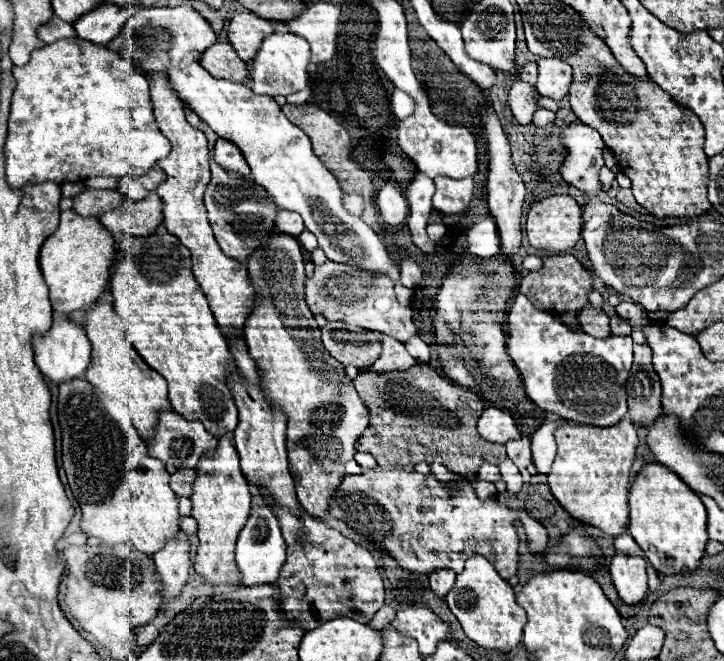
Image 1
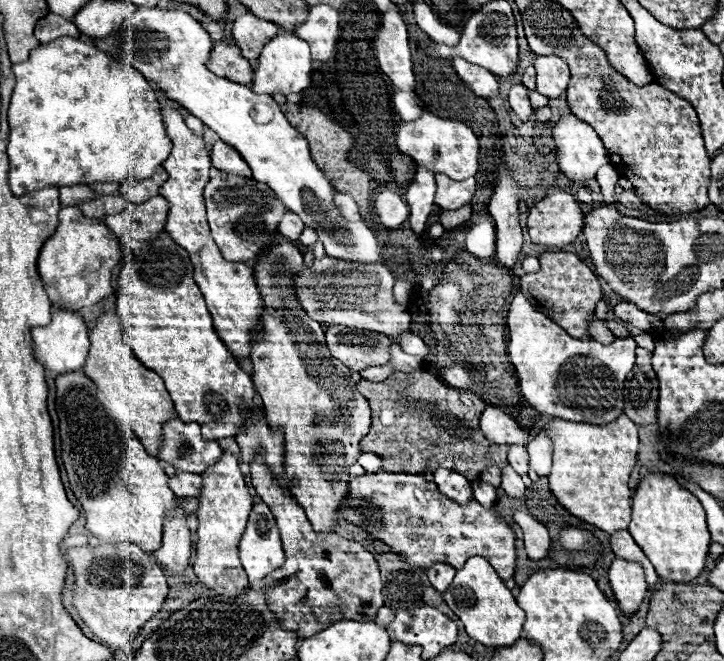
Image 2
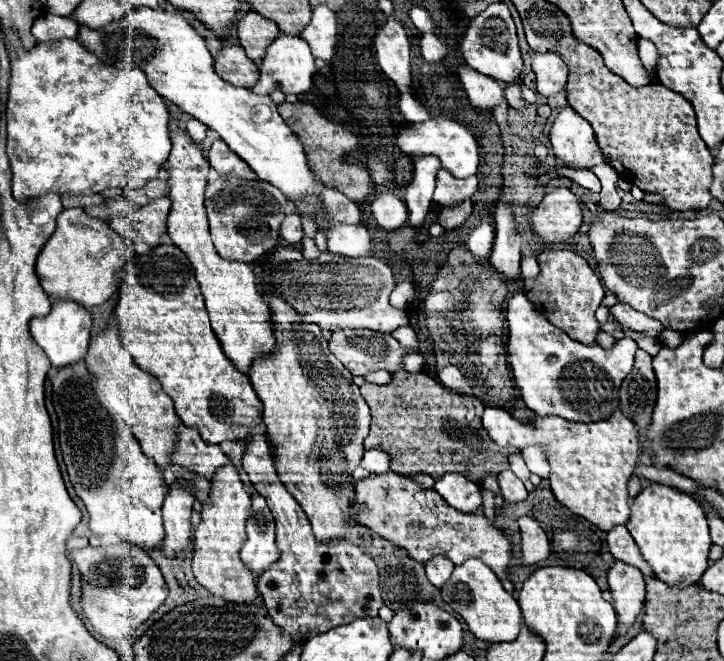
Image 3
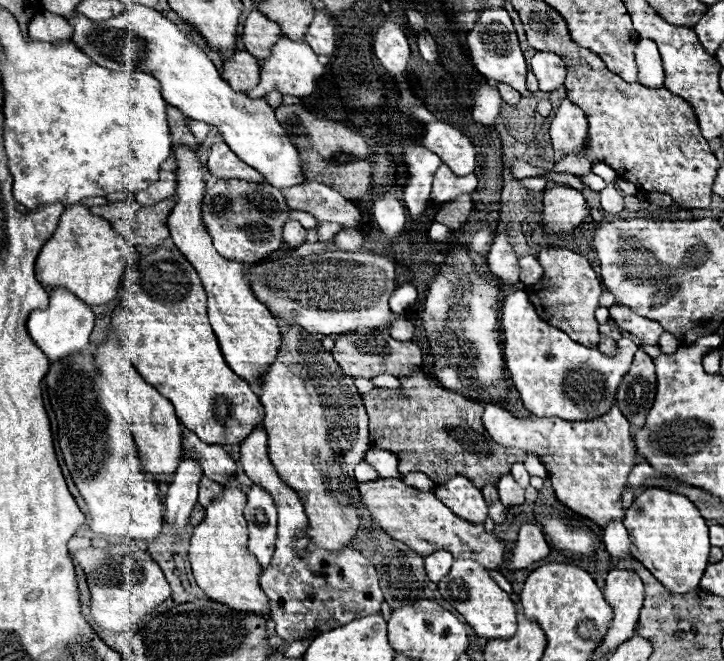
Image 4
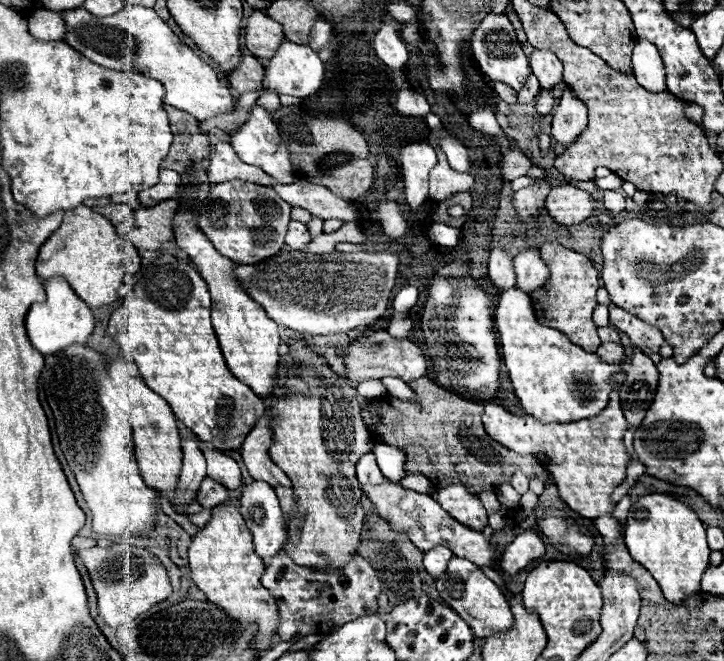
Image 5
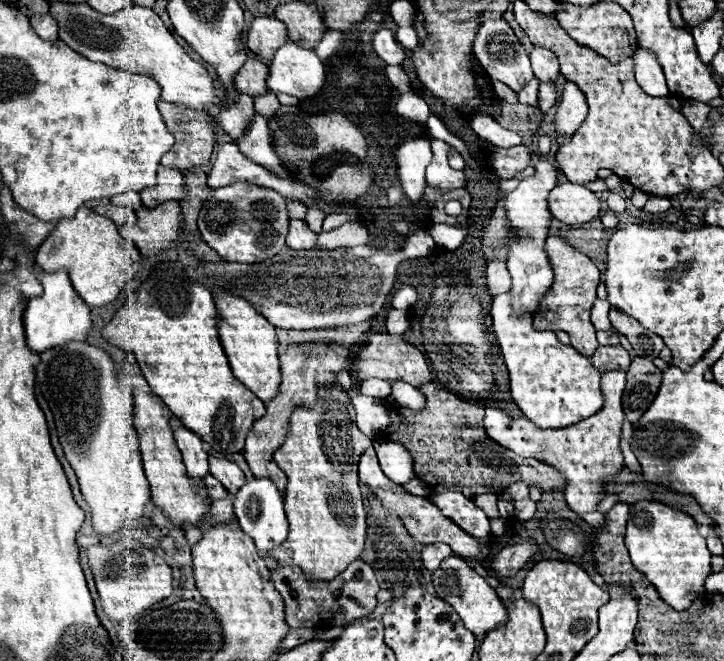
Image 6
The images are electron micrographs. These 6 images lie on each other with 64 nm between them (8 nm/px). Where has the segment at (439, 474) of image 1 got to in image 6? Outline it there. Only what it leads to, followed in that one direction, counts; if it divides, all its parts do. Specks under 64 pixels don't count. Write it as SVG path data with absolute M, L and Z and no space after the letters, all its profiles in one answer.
M444 492L434 494L430 498L444 516L450 516L454 524L458 524L464 532L470 532L470 536L478 536L482 540L490 540L490 520L486 514L474 504L474 500L466 498L462 492Z

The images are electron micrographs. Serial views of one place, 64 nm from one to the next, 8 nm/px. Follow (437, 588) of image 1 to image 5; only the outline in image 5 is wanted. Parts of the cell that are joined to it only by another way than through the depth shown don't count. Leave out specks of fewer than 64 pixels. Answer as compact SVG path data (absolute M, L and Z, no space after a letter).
M436 546L430 552L424 552L424 566L426 566L428 574L434 576L434 578L440 576L446 570L446 564L452 556L454 554L446 546Z

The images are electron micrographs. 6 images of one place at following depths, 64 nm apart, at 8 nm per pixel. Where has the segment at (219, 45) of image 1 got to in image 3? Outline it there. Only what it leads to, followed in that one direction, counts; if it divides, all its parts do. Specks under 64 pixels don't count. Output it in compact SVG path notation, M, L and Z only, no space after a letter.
M224 46L214 62L216 74L240 88L252 88L258 82L258 66L240 46Z

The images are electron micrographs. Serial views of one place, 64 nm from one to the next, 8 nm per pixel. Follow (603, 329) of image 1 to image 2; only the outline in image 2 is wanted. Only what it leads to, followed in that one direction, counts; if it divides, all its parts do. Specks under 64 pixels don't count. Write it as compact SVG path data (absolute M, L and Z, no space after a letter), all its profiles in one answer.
M594 318L592 324L590 324L590 336L594 340L602 340L602 344L608 344L610 340L616 340L614 334L606 328L606 322L604 320L598 320L598 318Z

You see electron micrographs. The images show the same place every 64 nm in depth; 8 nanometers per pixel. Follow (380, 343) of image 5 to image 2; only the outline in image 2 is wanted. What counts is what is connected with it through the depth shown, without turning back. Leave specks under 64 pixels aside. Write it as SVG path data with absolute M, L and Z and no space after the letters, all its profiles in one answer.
M346 326L326 328L326 346L330 348L332 356L356 372L378 364L388 364L390 344L396 342L390 336L382 336L378 332L354 330Z

